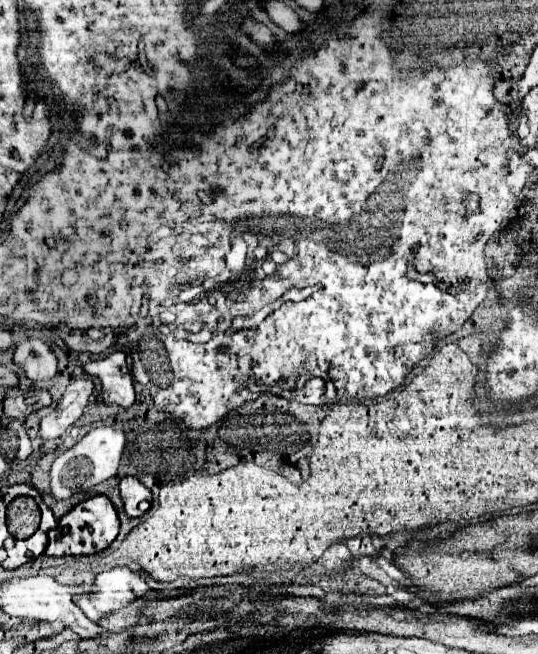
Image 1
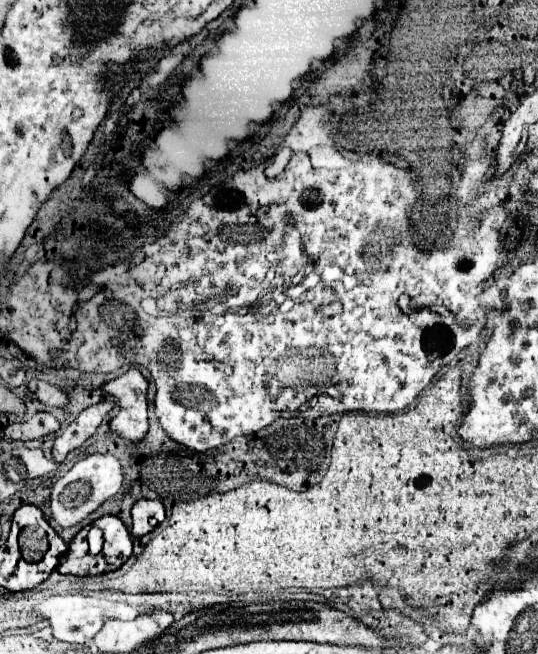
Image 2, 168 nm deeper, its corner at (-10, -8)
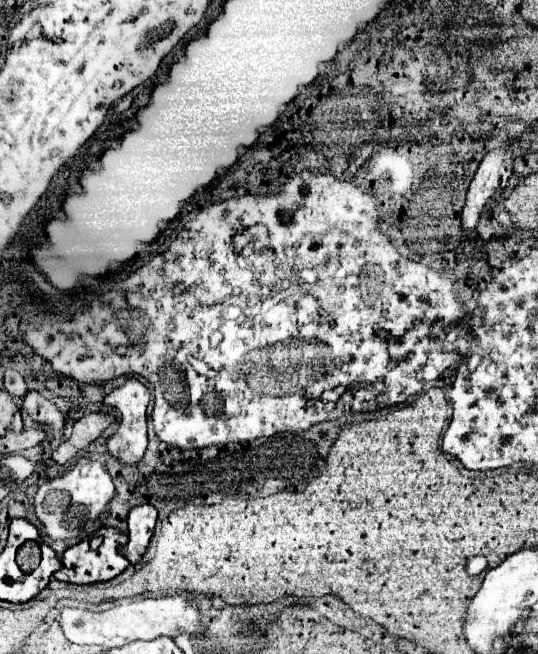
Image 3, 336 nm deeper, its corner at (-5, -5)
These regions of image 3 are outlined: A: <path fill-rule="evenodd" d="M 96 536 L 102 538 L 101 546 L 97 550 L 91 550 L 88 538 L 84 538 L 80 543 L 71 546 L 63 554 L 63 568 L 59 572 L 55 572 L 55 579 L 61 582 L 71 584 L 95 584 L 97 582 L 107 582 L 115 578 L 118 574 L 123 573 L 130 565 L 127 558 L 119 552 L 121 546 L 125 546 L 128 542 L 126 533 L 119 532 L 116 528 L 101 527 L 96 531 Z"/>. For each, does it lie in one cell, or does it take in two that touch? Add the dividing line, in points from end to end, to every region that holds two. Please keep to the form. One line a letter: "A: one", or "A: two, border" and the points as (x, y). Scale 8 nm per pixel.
A: one

